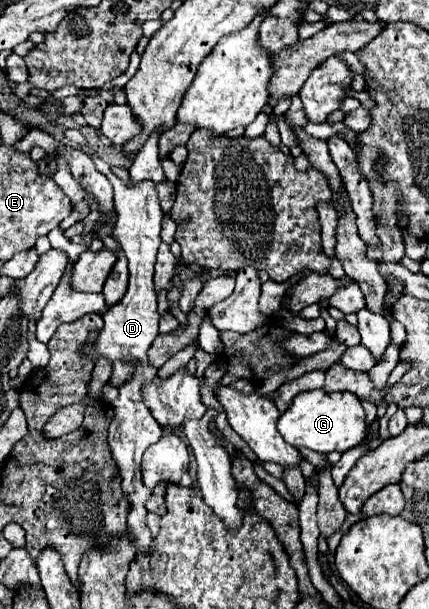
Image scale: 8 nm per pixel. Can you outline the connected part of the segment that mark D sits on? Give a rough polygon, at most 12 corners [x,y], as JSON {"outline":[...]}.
{"outline":[[114,179],[126,295],[80,357],[146,363],[158,335],[160,209],[152,181]]}

